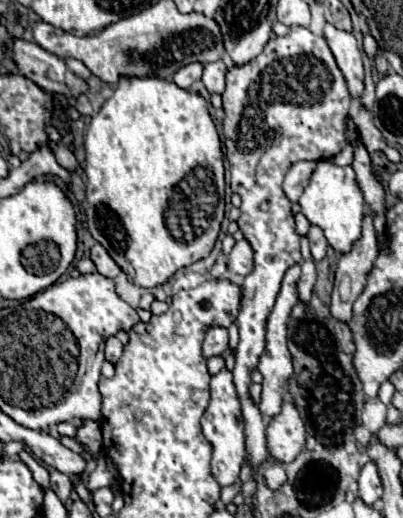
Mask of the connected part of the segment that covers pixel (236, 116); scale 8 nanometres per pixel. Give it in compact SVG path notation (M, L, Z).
M294 26L290 34L272 38L252 62L226 72L222 100L226 112L224 146L230 162L232 190L242 198L238 226L254 250L254 272L242 282L242 308L236 320L240 344L232 374L242 402L248 464L258 472L270 454L264 434L266 424L258 404L250 396L252 370L256 370L256 362L264 354L264 322L268 322L268 314L280 292L282 276L294 262L302 262L300 236L294 230L294 216L290 212L290 200L282 192L282 180L294 162L328 160L348 144L352 96L326 38L312 34L308 28Z

